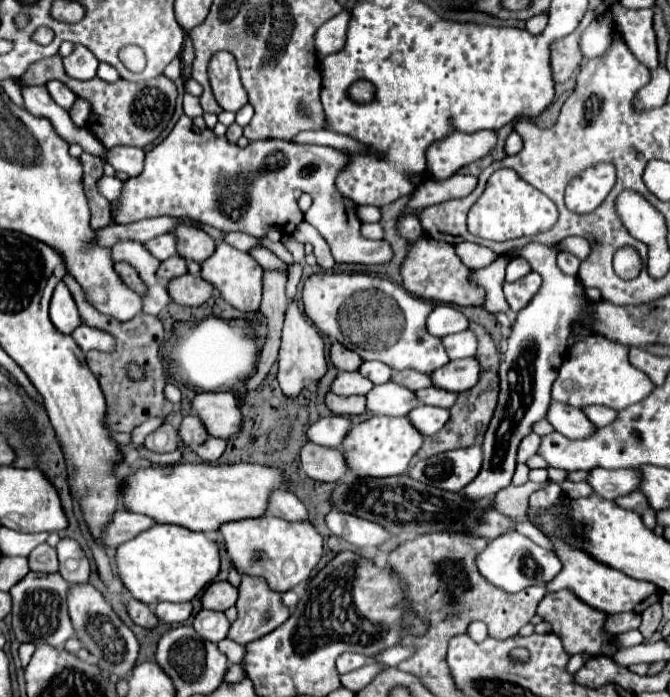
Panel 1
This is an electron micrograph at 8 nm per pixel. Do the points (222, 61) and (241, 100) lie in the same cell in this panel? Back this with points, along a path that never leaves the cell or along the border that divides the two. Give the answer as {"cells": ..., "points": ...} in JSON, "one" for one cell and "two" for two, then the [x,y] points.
{"cells":"one","points":[[233,71]]}

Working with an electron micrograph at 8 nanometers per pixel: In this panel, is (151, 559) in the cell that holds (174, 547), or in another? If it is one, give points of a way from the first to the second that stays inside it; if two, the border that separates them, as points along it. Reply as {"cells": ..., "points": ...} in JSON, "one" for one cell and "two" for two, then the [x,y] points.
{"cells":"one","points":[[162,554]]}

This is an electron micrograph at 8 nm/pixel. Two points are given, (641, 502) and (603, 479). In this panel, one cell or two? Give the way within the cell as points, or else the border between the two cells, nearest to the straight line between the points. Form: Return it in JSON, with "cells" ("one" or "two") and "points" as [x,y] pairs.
{"cells":"two","points":[[616,501],[617,498],[620,498],[621,496],[626,496],[627,494],[631,494],[631,492],[636,492],[638,489],[640,489]]}

